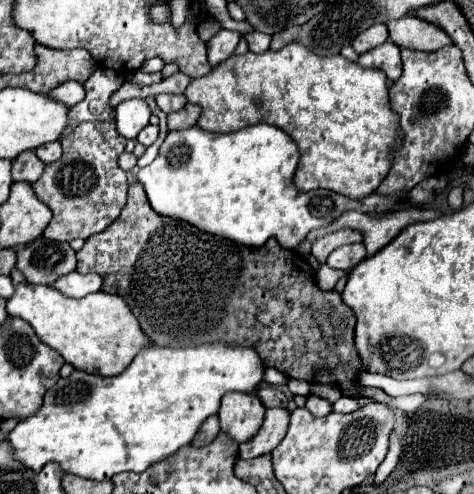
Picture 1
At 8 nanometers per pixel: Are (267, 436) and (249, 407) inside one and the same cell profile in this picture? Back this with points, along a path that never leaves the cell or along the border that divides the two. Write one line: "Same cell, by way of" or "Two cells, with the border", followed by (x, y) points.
Two cells, with the border (239, 445), (255, 437), (255, 434), (261, 429), (266, 409)

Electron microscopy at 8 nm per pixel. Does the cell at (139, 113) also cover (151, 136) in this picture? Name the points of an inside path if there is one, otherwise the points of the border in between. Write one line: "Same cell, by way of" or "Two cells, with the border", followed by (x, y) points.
Two cells, with the border (137, 139), (139, 132), (141, 132), (141, 130), (143, 130), (143, 128), (145, 128), (145, 126), (148, 126), (150, 123)

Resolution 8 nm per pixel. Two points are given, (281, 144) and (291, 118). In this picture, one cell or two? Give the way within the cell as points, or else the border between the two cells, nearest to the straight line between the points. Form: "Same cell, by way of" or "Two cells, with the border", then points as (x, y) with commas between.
Two cells, with the border (228, 133), (260, 123), (279, 127), (297, 143), (297, 148), (300, 152), (293, 184), (299, 192), (309, 192)

